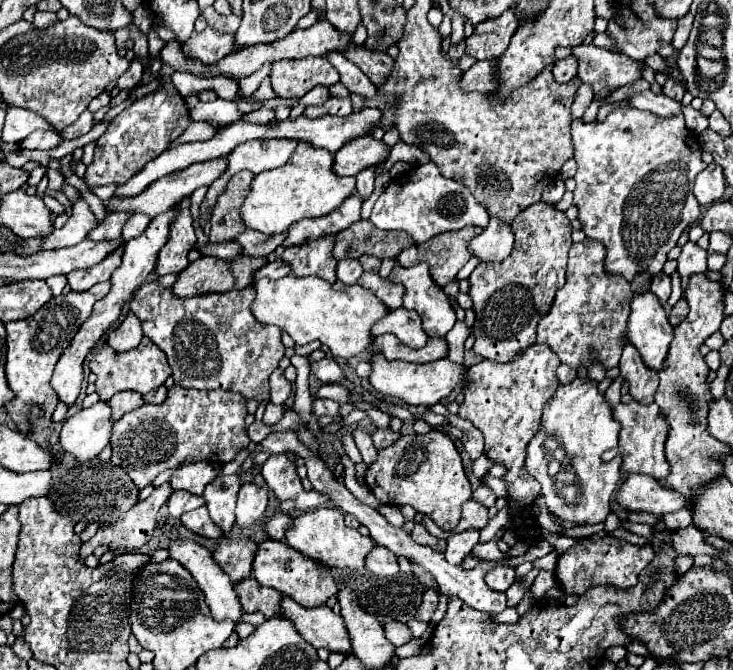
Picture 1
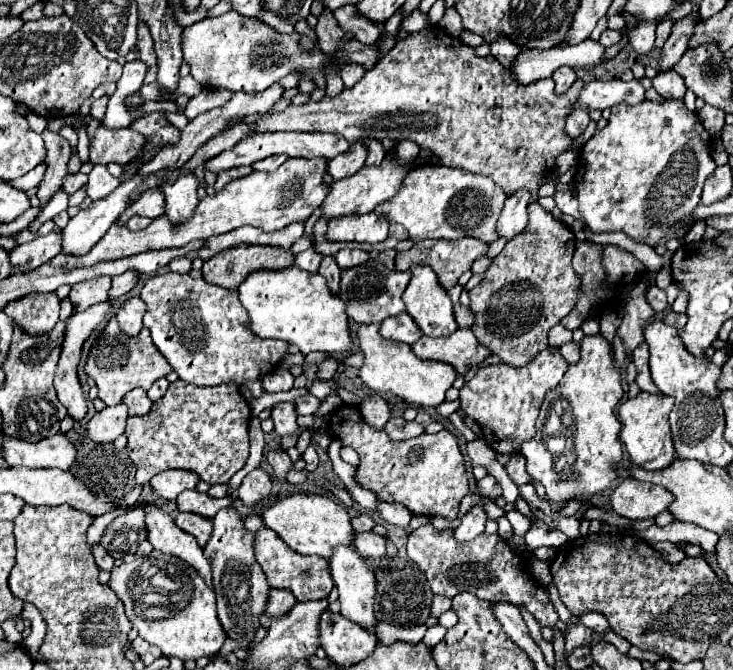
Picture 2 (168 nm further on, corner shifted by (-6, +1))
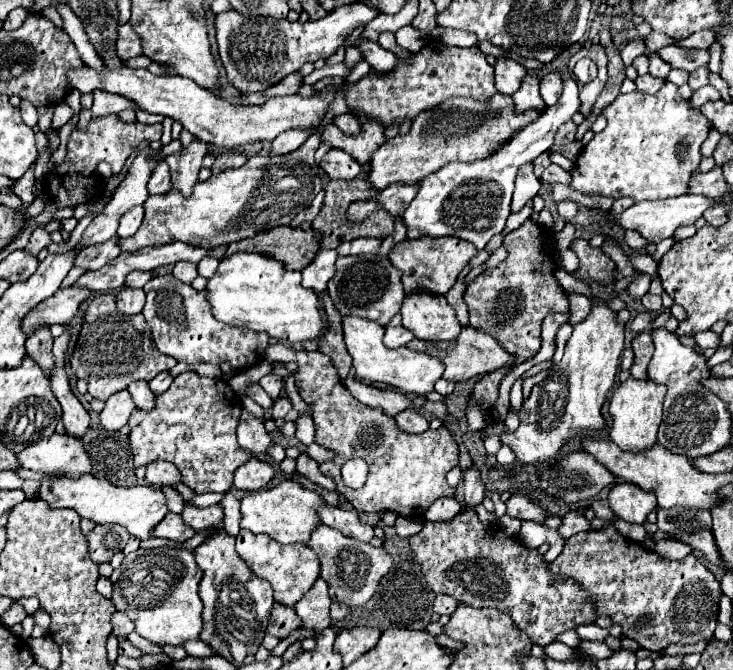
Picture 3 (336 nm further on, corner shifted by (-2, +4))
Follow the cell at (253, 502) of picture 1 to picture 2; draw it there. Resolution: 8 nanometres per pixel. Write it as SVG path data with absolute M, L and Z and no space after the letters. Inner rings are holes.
M254 469L254 471L250 471L246 477L244 477L244 481L242 481L242 485L240 485L240 499L242 499L242 503L244 505L248 505L248 507L254 507L254 505L258 505L258 503L262 503L268 495L270 495L270 491L272 491L272 481L270 481L270 475L264 471L264 469Z

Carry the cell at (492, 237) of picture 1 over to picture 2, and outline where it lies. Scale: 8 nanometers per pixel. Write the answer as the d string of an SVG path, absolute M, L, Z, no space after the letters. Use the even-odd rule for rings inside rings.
M524 189L516 191L512 197L506 199L504 211L500 213L500 219L496 225L498 237L510 241L516 235L520 235L520 231L524 231L528 223L528 213L526 213L528 205L530 205L530 193Z

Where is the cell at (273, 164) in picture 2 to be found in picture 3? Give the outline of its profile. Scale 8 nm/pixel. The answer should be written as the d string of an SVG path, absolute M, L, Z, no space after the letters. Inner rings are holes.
M292 128L292 132L282 132L280 136L276 136L276 140L272 142L272 156L276 154L288 154L296 148L300 148L308 136L314 132L314 128Z

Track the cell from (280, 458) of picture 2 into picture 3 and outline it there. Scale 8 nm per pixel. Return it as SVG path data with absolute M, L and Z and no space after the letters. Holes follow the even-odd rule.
M242 410L242 414L240 414L236 434L238 434L238 444L244 450L250 450L252 454L258 454L258 456L266 456L266 452L272 444L272 438L264 430L264 418L254 418L246 410Z

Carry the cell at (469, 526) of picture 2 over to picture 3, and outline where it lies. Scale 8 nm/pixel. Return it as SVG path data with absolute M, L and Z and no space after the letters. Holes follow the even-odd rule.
M474 464L464 470L464 498L470 510L474 510L484 498L484 482L480 478L480 470Z

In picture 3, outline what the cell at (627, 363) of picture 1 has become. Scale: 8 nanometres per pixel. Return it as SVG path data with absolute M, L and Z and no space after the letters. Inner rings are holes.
M642 332L632 340L632 350L634 350L634 364L630 368L632 376L638 380L646 380L646 370L648 370L648 362L652 358L654 352L654 344L652 344L652 334L650 332Z

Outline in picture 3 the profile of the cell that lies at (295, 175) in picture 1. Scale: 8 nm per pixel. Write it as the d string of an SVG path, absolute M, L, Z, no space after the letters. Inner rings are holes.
M320 130L310 136L298 150L284 156L254 156L244 166L230 168L206 182L196 182L190 198L170 190L164 196L148 196L144 202L144 222L132 238L122 238L122 250L140 250L170 242L204 244L204 248L220 248L232 242L252 238L262 230L288 226L298 212L310 206L322 190L322 178L314 160L320 144Z

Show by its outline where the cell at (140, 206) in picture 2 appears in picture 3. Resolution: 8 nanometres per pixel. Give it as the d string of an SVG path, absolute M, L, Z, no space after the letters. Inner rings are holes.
M160 164L156 172L152 172L148 180L148 194L164 194L170 190L170 168L168 164Z

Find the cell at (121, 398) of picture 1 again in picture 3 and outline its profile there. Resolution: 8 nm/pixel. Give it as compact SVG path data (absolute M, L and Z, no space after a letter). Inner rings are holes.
M146 380L134 382L132 386L128 386L128 392L132 394L132 398L134 398L134 402L136 402L138 408L142 408L142 410L152 410L154 408L156 394L150 390L150 386L148 386Z

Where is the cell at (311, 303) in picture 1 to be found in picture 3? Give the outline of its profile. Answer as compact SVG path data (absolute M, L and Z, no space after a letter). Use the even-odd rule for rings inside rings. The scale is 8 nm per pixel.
M240 252L240 254L224 256L220 260L216 274L206 284L206 296L210 302L210 312L216 320L234 324L234 326L244 326L254 332L266 332L268 336L274 336L280 342L294 344L294 342L304 342L304 340L316 340L322 336L322 330L324 330L318 306L316 306L318 296L300 284L300 272L288 272L284 264L262 254Z

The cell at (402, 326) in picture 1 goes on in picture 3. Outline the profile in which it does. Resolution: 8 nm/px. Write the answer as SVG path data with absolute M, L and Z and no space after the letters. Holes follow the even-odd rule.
M396 314L396 316L392 318L392 322L386 326L384 344L386 344L388 348L400 348L400 346L406 346L412 338L414 338L414 334L402 326L400 316Z

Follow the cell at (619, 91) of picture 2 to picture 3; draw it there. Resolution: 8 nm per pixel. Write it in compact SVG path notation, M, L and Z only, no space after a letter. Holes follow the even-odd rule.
M564 80L564 92L558 102L544 110L540 120L532 122L524 132L518 132L510 142L506 142L500 152L492 154L486 160L476 160L472 164L452 162L420 180L418 196L410 202L406 212L402 214L404 224L408 228L420 228L432 238L440 236L456 236L472 242L478 250L482 250L490 238L504 230L506 218L510 216L510 200L514 192L514 176L522 164L532 162L542 152L550 150L554 144L554 134L560 124L568 122L580 110L578 86L574 80Z

